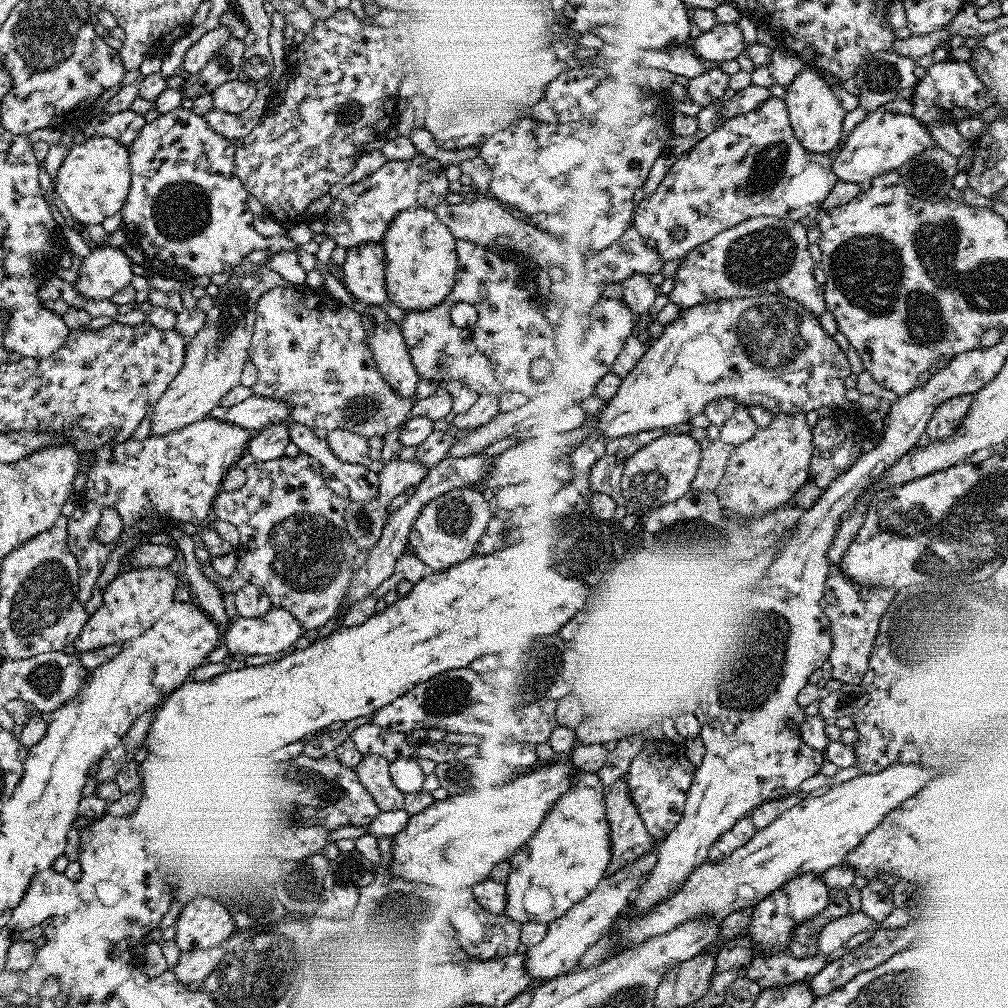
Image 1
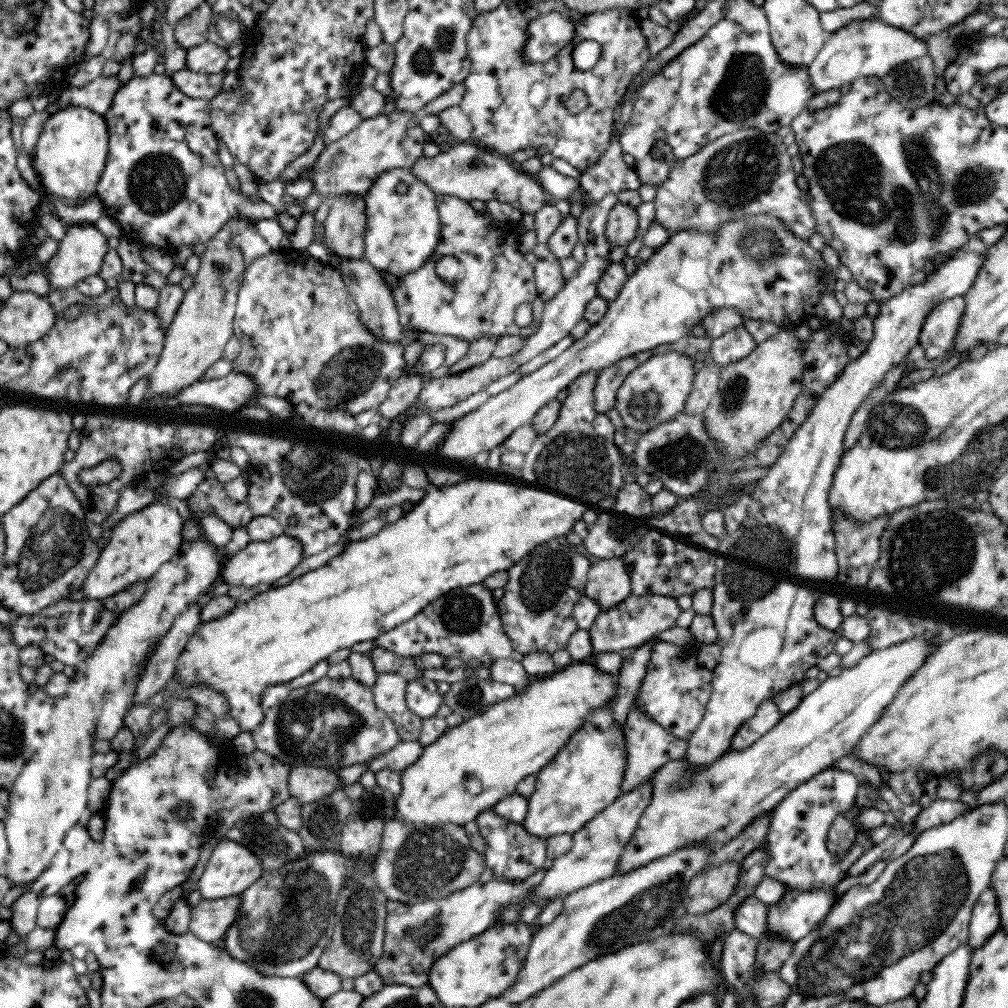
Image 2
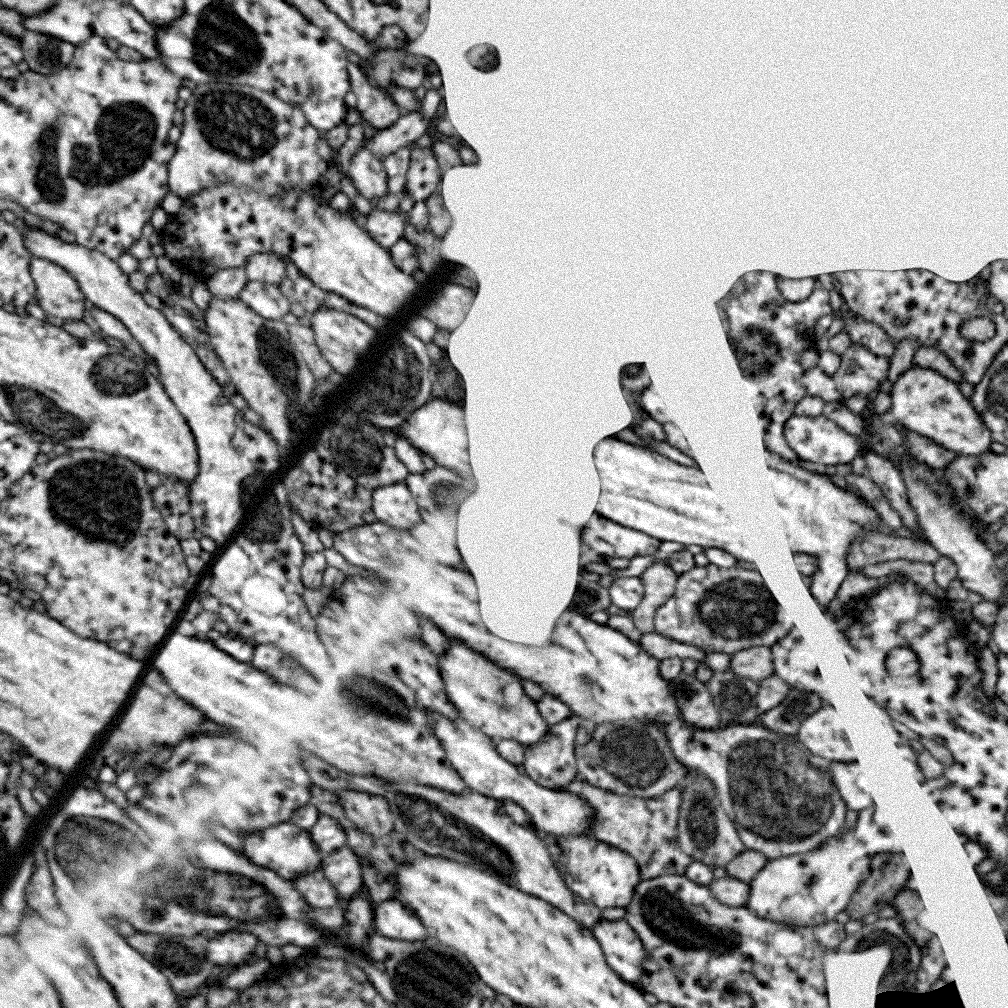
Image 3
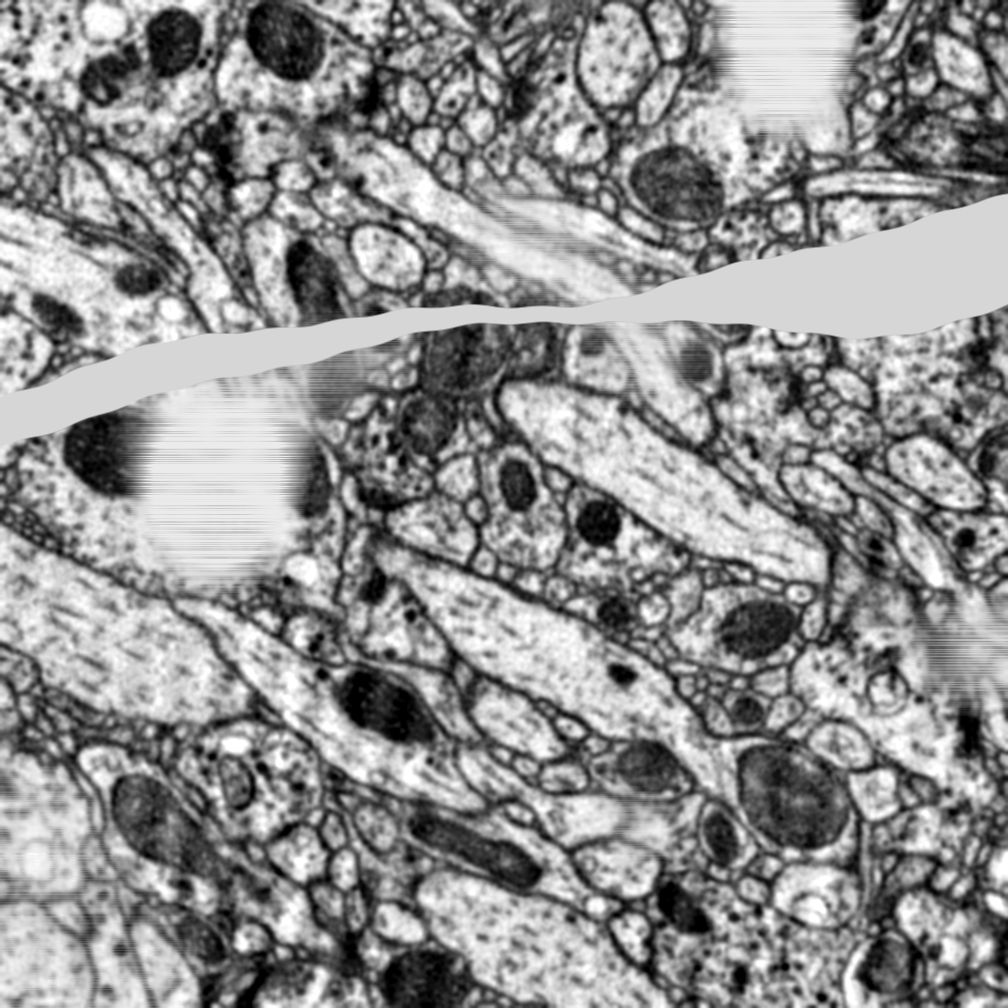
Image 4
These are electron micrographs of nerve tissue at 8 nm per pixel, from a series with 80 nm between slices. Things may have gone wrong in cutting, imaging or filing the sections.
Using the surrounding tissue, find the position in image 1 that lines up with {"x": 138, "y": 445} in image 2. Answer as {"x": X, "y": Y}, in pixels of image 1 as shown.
{"x": 134, "y": 510}

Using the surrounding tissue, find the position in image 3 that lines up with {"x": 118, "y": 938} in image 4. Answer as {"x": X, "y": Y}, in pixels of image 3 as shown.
{"x": 82, "y": 963}

